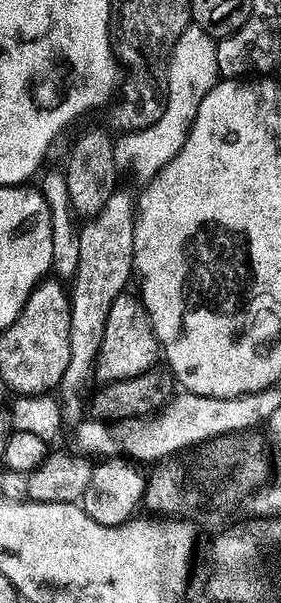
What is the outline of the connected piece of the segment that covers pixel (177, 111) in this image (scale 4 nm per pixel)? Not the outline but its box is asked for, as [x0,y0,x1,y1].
[114,24,220,183]

